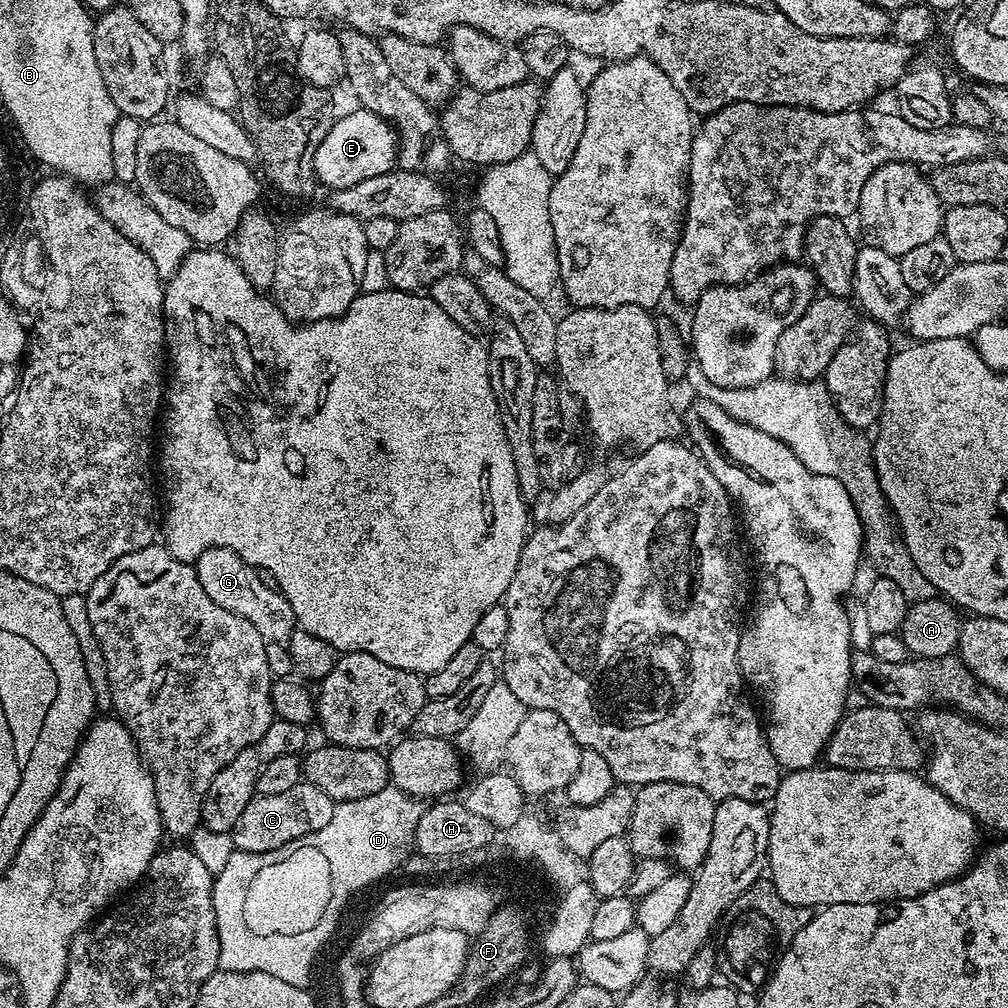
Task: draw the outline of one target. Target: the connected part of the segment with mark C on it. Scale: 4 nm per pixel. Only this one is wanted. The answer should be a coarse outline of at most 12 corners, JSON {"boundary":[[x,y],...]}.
{"boundary":[[299,782],[255,795],[233,849],[267,857],[315,836],[336,804]]}

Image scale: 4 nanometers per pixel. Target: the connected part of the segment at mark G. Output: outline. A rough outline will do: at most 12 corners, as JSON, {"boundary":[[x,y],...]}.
{"boundary":[[228,548],[194,567],[214,606],[246,618],[267,643],[298,621],[283,591]]}

